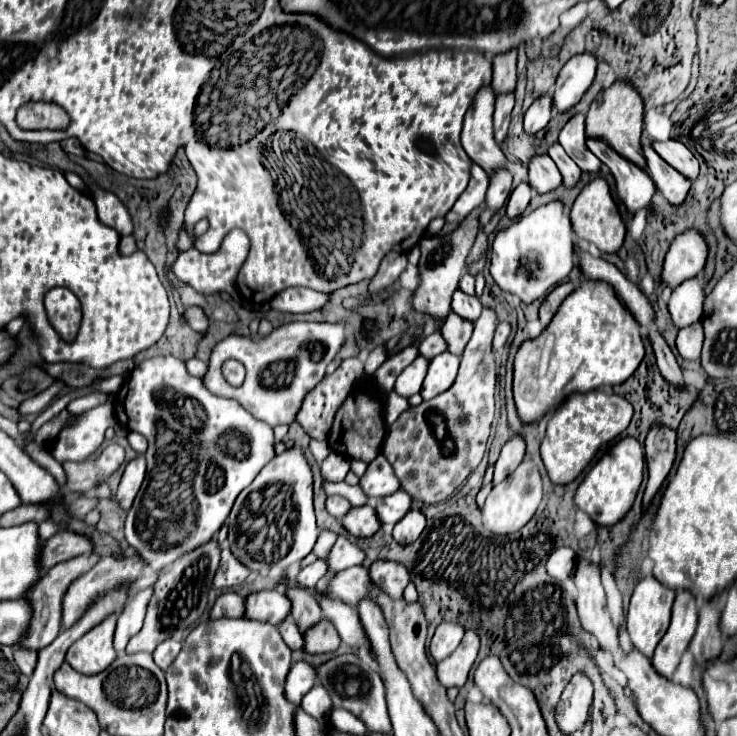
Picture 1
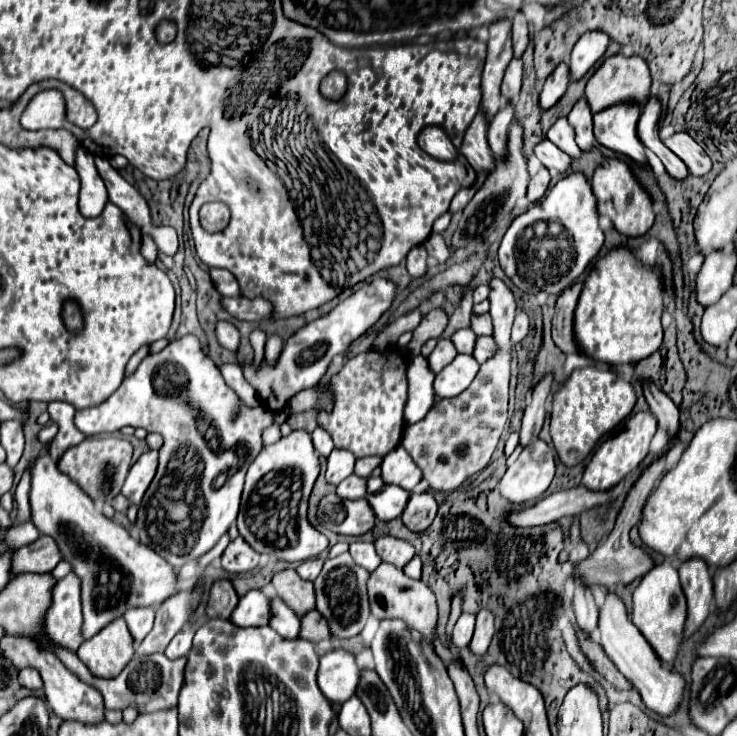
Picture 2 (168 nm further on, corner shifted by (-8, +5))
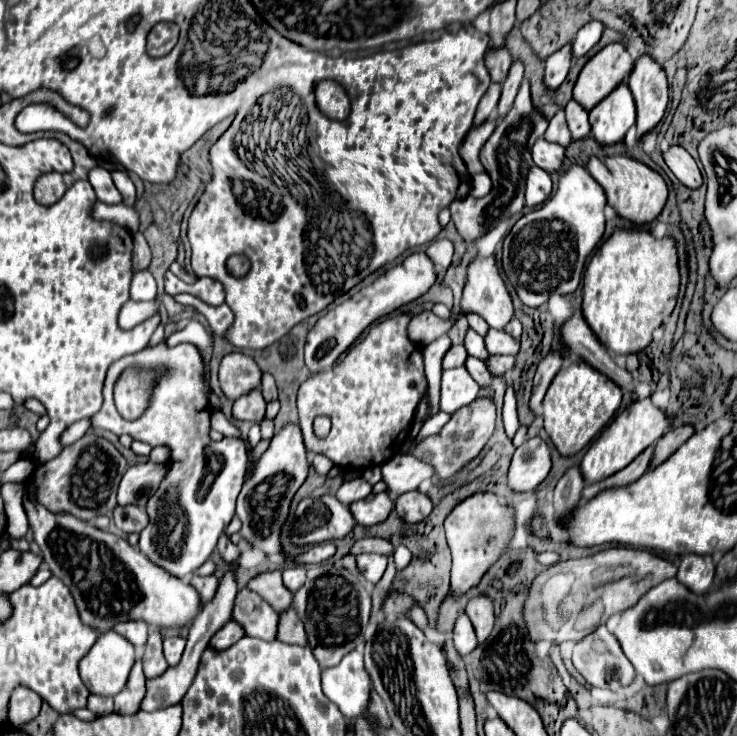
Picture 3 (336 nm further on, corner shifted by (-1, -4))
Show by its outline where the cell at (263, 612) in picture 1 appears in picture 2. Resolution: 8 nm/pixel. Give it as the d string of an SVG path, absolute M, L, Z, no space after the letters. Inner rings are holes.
M249 591L243 595L231 613L231 623L237 627L261 627L269 623L269 599L263 591Z

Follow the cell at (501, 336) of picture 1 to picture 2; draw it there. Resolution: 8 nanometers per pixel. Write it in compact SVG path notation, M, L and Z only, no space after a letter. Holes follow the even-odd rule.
M517 311L513 331L511 331L511 341L519 343L527 335L527 331L529 331L529 317L527 317L525 311Z

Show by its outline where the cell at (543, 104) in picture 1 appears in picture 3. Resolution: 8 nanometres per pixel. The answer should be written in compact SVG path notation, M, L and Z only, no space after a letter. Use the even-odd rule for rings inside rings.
M570 44L560 48L556 54L552 54L546 60L546 68L544 68L544 84L548 90L558 90L562 86L562 82L568 76L568 68L570 68Z

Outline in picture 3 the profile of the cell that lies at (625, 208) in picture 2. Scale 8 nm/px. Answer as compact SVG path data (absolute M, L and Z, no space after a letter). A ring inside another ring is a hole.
M612 156L612 158L590 158L586 164L586 170L592 174L592 178L602 186L608 206L612 206L618 216L630 220L634 226L644 226L652 222L664 208L668 190L666 182L660 174L650 170L638 160L626 158L626 156Z

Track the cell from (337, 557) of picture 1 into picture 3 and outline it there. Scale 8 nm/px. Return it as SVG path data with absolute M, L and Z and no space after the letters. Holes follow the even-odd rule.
M360 554L360 556L356 556L356 568L366 578L366 582L370 586L374 586L382 578L382 574L386 570L386 562L388 562L388 558L378 556L378 554Z

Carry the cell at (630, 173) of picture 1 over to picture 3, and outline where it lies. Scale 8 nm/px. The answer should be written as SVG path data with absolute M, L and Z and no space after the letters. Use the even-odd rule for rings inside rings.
M620 84L610 96L590 110L592 136L598 144L610 146L624 140L624 134L636 120L636 106L628 84Z

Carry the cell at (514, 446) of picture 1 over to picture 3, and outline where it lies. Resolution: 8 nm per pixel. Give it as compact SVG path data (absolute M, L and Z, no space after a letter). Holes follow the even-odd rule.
M552 352L548 354L540 364L538 364L538 370L536 370L536 376L534 376L534 386L532 386L532 396L530 396L530 410L538 410L542 406L542 400L544 400L544 394L548 390L548 386L552 384L554 376L558 374L562 366L562 356L558 352Z

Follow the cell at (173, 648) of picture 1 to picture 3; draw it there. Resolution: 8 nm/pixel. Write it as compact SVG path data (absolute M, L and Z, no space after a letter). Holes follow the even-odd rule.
M180 636L164 640L164 656L170 666L176 666L180 662L184 646L186 646L186 638L180 638Z

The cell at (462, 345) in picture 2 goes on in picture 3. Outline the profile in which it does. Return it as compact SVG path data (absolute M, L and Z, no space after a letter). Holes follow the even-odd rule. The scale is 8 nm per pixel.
M466 356L464 366L466 366L466 370L470 372L470 376L472 376L480 386L488 386L488 384L490 384L490 378L492 378L492 376L488 374L488 370L486 370L486 366L484 366L482 360L478 360L476 356Z

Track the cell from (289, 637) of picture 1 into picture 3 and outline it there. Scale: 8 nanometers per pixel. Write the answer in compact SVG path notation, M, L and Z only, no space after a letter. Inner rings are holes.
M244 588L238 592L232 618L244 624L246 636L262 638L262 640L276 640L280 614L252 590Z

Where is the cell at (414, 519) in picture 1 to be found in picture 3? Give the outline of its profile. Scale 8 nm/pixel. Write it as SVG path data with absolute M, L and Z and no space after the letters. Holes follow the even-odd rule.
M412 490L412 492L406 492L404 496L400 496L396 500L396 506L394 506L396 514L408 522L408 524L418 524L418 522L424 522L430 512L432 512L432 502L428 496L420 494L418 490Z

